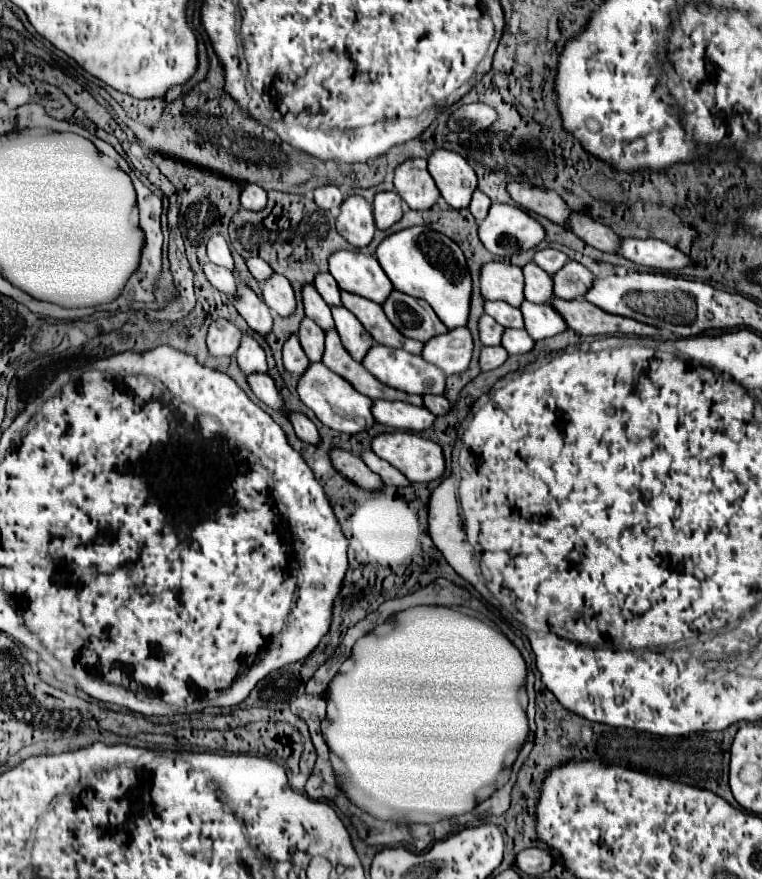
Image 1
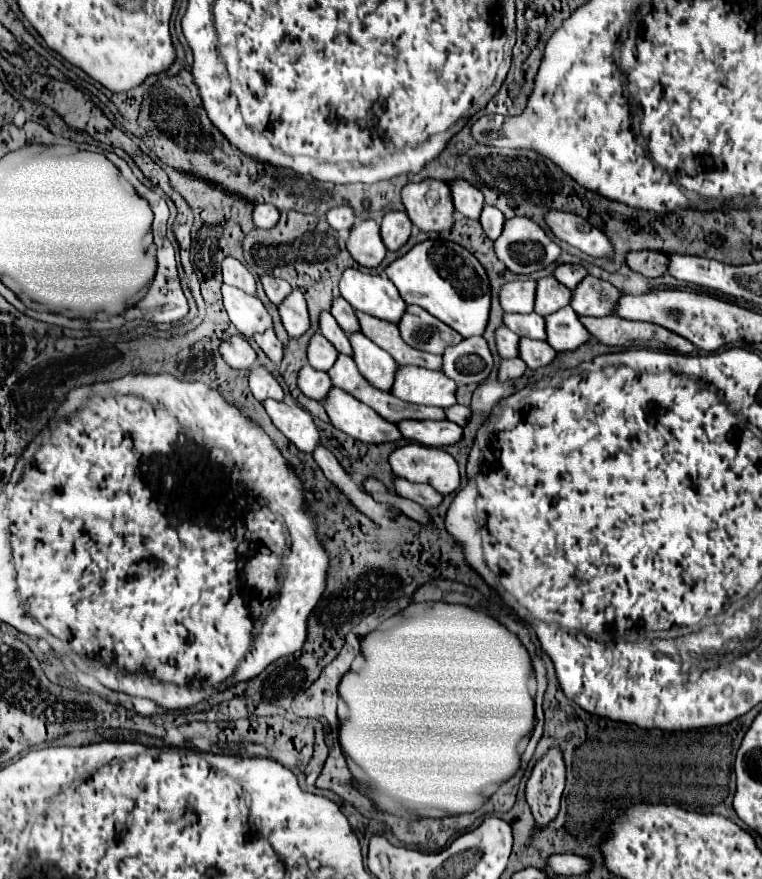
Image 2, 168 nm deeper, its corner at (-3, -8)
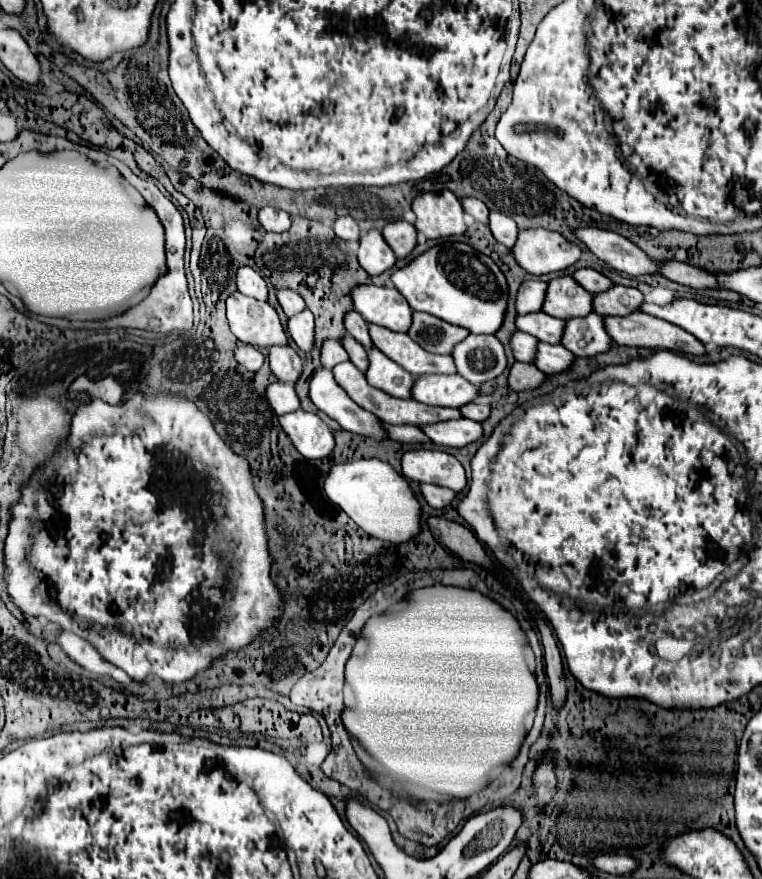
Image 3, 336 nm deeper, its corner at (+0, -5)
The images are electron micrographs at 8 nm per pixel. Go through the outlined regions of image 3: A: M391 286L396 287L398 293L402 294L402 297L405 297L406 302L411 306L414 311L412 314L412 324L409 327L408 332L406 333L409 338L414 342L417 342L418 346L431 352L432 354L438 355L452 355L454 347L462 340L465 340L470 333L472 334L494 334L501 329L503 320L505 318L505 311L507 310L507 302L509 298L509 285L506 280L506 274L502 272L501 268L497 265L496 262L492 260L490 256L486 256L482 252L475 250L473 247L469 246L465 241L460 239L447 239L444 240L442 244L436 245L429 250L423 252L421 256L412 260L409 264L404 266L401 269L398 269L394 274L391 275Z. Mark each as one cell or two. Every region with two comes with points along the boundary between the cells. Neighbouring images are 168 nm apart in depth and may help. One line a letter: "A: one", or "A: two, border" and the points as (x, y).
A: two, border (414, 311), (425, 311), (436, 315), (450, 323), (460, 325), (470, 332)

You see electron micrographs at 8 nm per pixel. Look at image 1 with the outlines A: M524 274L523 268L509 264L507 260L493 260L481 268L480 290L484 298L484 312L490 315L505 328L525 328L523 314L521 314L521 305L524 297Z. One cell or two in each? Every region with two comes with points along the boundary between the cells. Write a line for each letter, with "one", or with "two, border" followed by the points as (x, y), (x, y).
A: two, border (485, 300), (504, 300), (519, 308)

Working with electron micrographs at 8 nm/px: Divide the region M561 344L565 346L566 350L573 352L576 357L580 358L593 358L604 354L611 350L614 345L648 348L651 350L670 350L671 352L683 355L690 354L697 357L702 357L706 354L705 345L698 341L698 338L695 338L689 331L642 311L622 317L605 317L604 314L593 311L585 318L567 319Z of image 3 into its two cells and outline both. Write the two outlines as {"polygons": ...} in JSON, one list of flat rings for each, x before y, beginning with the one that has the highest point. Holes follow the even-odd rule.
{"polygons":[[[595,311,585,318,567,319,561,344,580,358,593,358,616,345,607,333,605,315]],[[642,311,634,312,629,314,629,316,605,317,605,326,607,333,613,338,616,345,648,348,651,350,670,350,671,352,683,355,690,354,697,357,702,357,706,354,705,345,698,341,698,338,695,338,689,331]]]}

